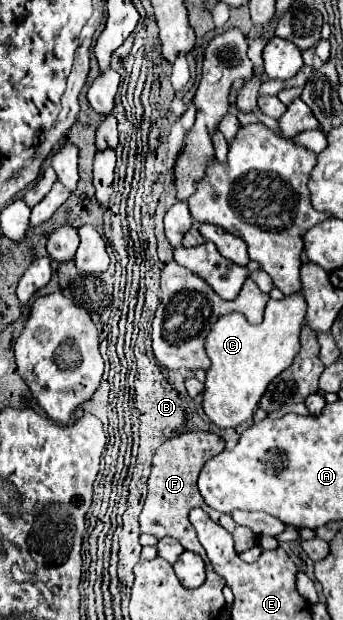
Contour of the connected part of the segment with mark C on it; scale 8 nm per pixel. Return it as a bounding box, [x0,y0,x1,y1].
[203,292,307,428]

